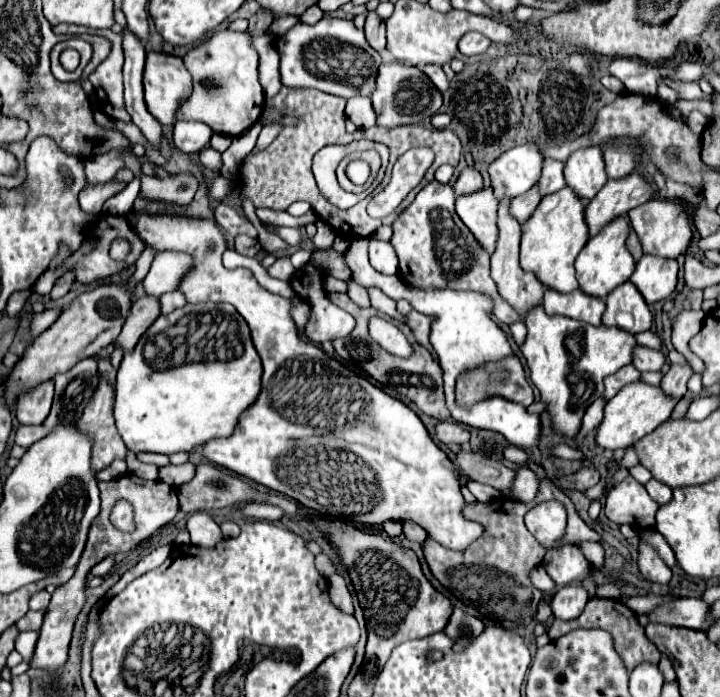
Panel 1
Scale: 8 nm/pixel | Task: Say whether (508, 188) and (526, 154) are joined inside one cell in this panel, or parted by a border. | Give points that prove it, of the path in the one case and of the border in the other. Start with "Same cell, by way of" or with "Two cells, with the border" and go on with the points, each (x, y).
Same cell, by way of (515, 171)

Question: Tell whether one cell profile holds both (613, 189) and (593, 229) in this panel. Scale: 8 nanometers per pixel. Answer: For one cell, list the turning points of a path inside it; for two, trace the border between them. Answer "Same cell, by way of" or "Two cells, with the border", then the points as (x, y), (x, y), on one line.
Same cell, by way of (609, 200)

